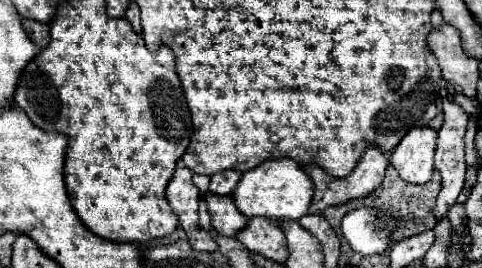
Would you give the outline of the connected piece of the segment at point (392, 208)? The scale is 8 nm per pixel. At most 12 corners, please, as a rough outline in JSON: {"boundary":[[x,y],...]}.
{"boundary":[[387,166],[373,194],[323,212],[339,234],[345,212],[375,206],[403,220],[395,240],[435,226],[441,176],[403,182]]}

